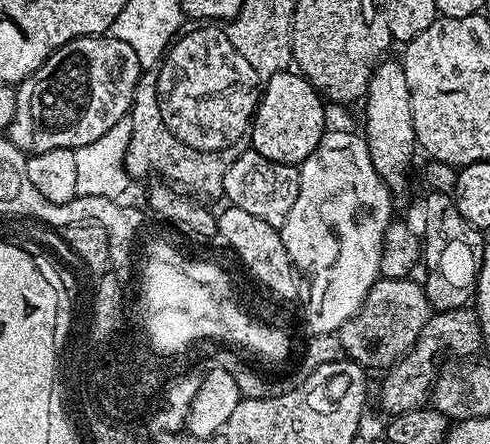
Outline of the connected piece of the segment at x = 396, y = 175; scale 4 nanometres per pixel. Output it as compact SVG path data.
M402 61L383 62L374 67L371 79L367 85L365 103L367 107L363 110L362 133L367 139L369 156L373 160L373 168L377 168L377 176L391 189L392 195L399 196L407 190L407 173L411 170L411 157L417 154L417 143L415 141L415 129L413 128L413 112L411 111L411 97L409 96L409 84L405 80Z

